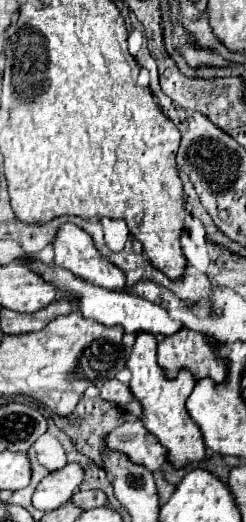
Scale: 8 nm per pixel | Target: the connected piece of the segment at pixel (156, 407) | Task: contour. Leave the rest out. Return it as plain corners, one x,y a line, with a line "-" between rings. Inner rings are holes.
138,332
136,334
136,342
132,346
132,352
130,352
126,366
132,372
130,390
132,390
134,398
140,400
140,404
144,406
144,418
142,418
144,426
152,434
156,434
156,438
168,448
168,460
176,468
186,466
188,462
204,460
206,458
206,446
202,442
200,428
188,416
188,410
184,406
186,398
194,390
192,372
182,368
176,378
168,378
164,374
164,368
160,368
160,364
156,362
156,336
150,332

